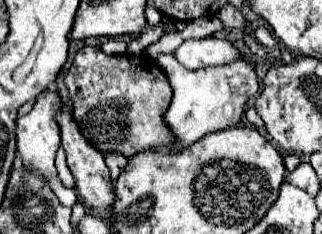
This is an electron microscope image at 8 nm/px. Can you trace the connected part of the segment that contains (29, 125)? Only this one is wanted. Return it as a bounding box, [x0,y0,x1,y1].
[17,91,77,207]

